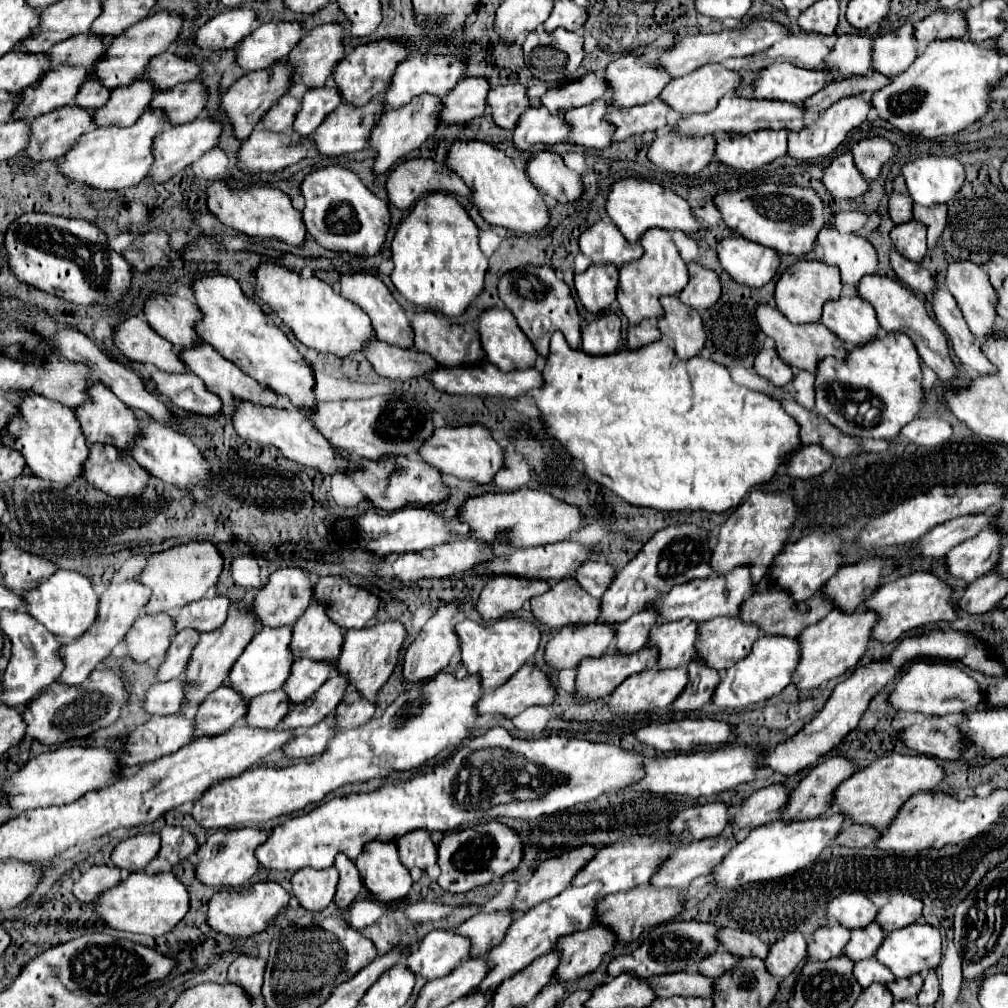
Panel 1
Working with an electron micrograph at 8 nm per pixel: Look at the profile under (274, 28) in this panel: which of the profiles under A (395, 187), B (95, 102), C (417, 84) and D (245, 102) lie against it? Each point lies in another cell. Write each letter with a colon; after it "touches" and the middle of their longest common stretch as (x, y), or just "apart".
A: apart
B: apart
C: apart
D: touches (265, 69)

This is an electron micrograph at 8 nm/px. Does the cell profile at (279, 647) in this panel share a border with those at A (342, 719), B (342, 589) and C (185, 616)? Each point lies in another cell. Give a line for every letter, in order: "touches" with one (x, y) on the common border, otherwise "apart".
A: apart
B: apart
C: apart

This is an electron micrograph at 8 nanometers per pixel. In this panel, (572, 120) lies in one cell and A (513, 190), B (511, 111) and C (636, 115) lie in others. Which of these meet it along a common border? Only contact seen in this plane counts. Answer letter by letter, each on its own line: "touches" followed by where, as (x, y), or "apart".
A: apart
B: apart
C: touches (608, 124)

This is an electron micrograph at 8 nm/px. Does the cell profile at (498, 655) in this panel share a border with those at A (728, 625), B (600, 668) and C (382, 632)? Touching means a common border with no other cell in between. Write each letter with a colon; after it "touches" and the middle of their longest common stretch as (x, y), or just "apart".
A: apart
B: apart
C: apart

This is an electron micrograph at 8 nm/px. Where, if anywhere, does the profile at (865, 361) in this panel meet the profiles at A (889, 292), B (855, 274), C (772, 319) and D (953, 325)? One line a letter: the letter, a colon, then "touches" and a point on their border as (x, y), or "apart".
A: touches (911, 341)
B: apart
C: touches (834, 358)
D: apart

